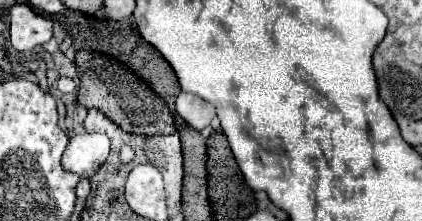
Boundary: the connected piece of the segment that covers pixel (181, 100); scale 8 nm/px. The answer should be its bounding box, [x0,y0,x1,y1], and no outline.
[177,92,215,132]

